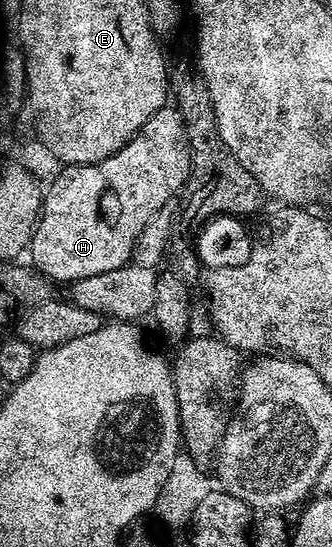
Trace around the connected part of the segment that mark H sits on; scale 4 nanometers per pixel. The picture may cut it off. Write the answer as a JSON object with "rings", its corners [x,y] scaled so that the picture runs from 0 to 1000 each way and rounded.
{"rings":[[[413,260],[413,267],[389,269],[389,285],[407,285],[401,293],[377,296],[377,272],[361,271],[352,276],[352,289],[319,285],[316,291],[298,293],[289,300],[232,300],[205,305],[205,318],[190,322],[175,333],[142,336],[136,344],[136,356],[130,360],[127,375],[117,382],[117,399],[105,404],[105,424],[93,431],[93,453],[87,470],[90,481],[102,484],[120,499],[139,506],[187,505],[187,506],[229,506],[247,505],[250,510],[268,508],[274,503],[304,503],[319,495],[352,494],[358,488],[380,484],[398,473],[407,450],[419,442],[419,430],[431,415],[443,411],[455,395],[491,386],[491,373],[515,360],[518,353],[518,324],[509,320],[509,309],[491,302],[494,291],[485,285],[443,285],[443,263]]]}

